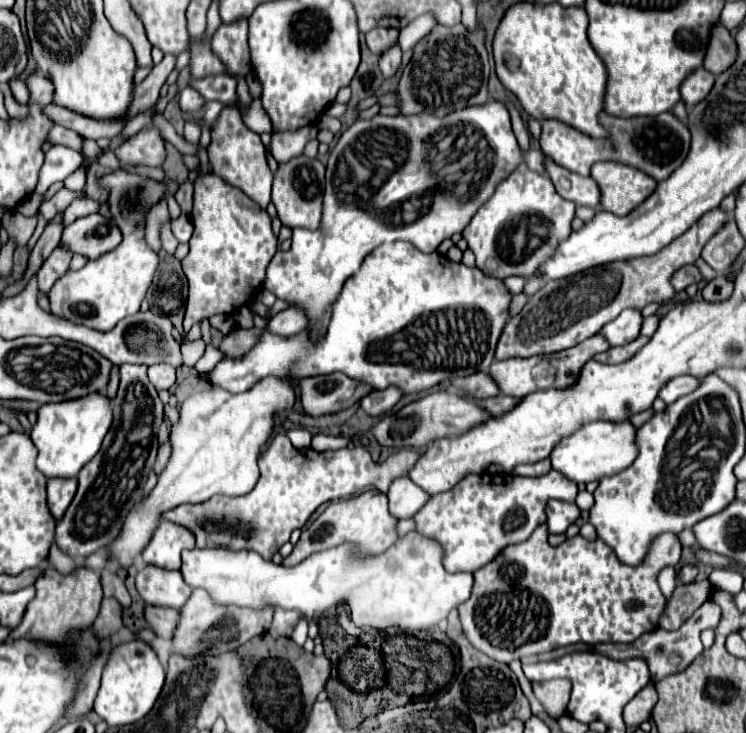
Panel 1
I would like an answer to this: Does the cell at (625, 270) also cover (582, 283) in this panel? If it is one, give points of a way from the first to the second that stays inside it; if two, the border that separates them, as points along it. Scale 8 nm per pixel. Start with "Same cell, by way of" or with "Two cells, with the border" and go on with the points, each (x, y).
Same cell, by way of (606, 277)

